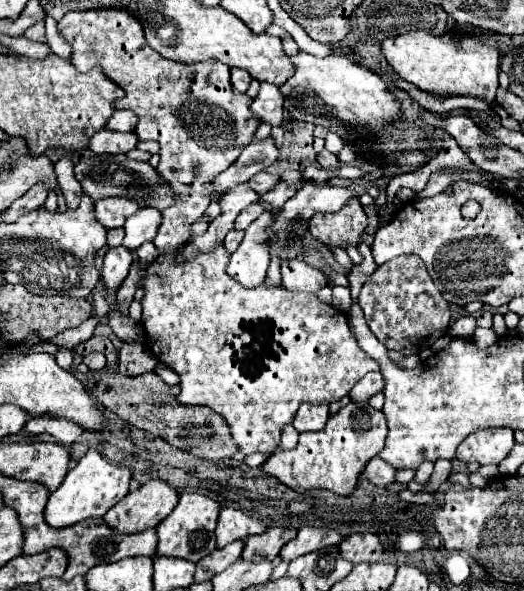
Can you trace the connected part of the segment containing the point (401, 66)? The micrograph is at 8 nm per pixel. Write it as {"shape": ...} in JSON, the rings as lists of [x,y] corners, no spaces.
{"shape":[[[412,31],[408,35],[390,37],[382,43],[382,53],[392,69],[406,81],[418,85],[422,91],[434,95],[462,95],[494,103],[498,89],[498,47],[496,37],[478,41],[474,37],[446,33],[434,37],[428,31]]]}

